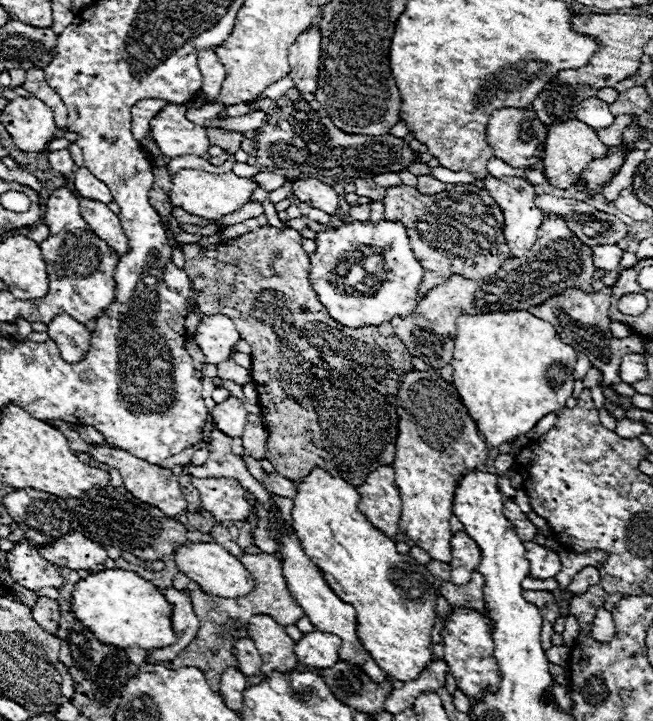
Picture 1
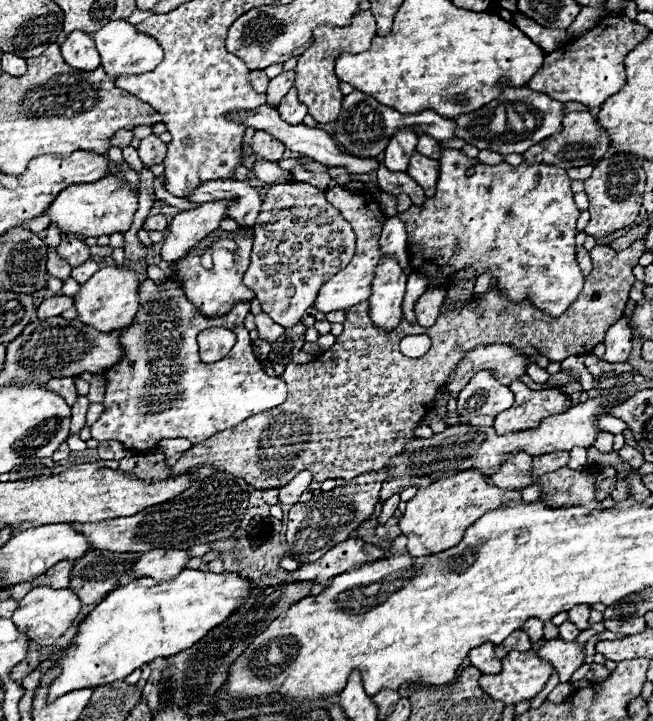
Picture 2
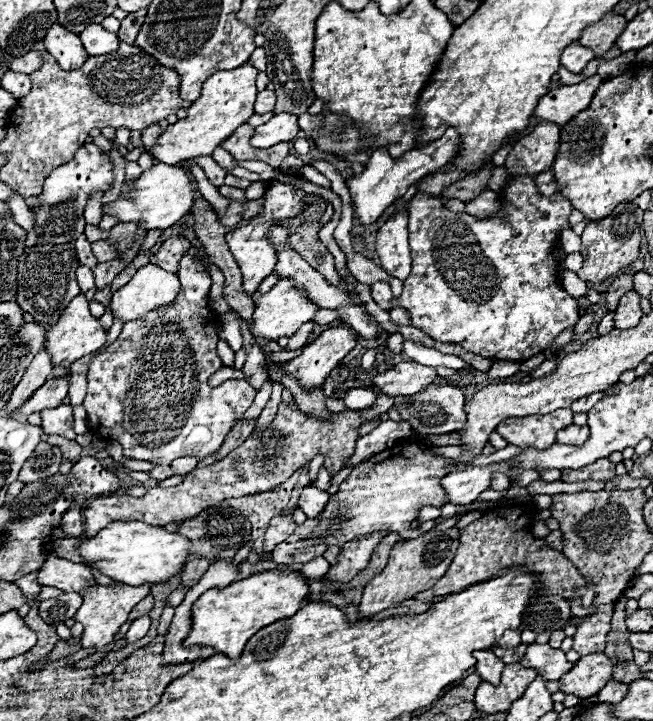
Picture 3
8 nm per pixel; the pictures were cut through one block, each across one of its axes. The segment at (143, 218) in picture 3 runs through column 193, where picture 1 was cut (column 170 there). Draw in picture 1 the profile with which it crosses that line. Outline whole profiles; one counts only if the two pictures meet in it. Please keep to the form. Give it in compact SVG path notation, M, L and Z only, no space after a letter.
M182 168L172 176L170 204L174 208L182 208L188 214L194 214L194 216L200 216L200 218L218 218L218 216L230 214L230 212L238 210L242 204L246 204L256 188L258 188L256 182L252 182L250 178L240 178L234 172L210 174L210 172L204 172L204 170Z

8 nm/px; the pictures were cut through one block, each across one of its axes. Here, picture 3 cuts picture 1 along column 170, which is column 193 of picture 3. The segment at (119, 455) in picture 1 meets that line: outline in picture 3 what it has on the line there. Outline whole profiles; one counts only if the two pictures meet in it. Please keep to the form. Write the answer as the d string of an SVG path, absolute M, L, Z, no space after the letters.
M280 404L280 410L268 430L264 430L258 438L250 436L240 448L232 450L224 460L194 470L186 476L186 480L172 488L152 488L142 498L132 496L100 496L92 500L84 508L84 524L86 524L86 538L94 538L104 526L112 522L128 522L128 520L144 520L152 522L154 526L166 526L172 522L188 520L200 514L204 508L222 502L224 498L240 498L250 496L256 492L270 490L284 480L288 480L296 470L306 466L316 454L324 456L324 466L330 472L338 472L340 466L354 454L358 428L360 428L360 412L340 412L332 416L330 424L324 424L316 418L308 418L302 414L296 404L286 406Z

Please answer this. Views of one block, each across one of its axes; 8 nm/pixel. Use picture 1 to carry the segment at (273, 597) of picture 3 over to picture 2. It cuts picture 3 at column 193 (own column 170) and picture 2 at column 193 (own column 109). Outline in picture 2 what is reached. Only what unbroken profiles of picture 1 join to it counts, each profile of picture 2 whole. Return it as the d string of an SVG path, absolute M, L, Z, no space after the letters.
M186 568L176 578L166 582L156 582L152 578L138 578L126 586L108 592L102 602L80 622L72 642L56 652L52 664L60 666L60 674L48 686L46 702L80 690L110 684L114 680L124 680L136 668L156 660L168 658L186 650L212 626L218 626L240 608L250 594L250 582L232 572L212 574Z

